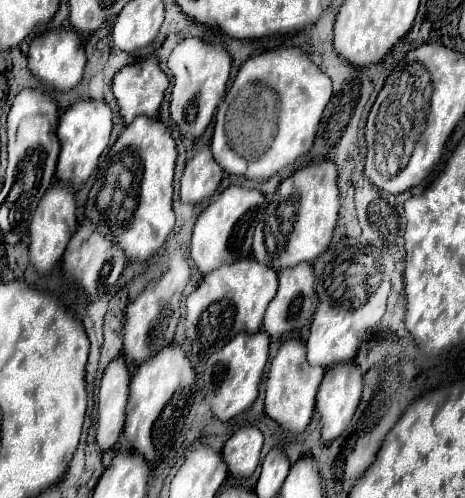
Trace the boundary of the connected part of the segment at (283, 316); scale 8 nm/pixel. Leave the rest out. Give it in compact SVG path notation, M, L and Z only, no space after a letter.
M300 263L296 267L282 269L278 275L280 275L280 287L278 287L276 297L270 301L266 315L264 315L264 323L262 323L264 331L272 339L280 339L282 335L290 331L302 329L304 325L308 325L314 315L314 309L318 307L318 297L316 293L312 293L314 291L314 271L310 263Z

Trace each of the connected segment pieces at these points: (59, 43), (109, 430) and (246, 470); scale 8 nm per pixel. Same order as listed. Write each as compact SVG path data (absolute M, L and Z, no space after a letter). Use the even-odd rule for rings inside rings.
M52 29L46 35L40 35L32 41L28 49L28 69L30 73L40 79L44 85L54 87L56 91L70 91L74 89L80 79L86 65L86 55L82 47L82 39L72 29Z
M124 357L114 359L104 371L98 395L96 443L102 451L112 449L122 433L124 409L128 401L128 381L130 381L128 363L124 361Z
M242 427L238 429L224 445L222 457L228 465L228 471L234 477L248 479L260 463L262 451L262 433L258 427Z

